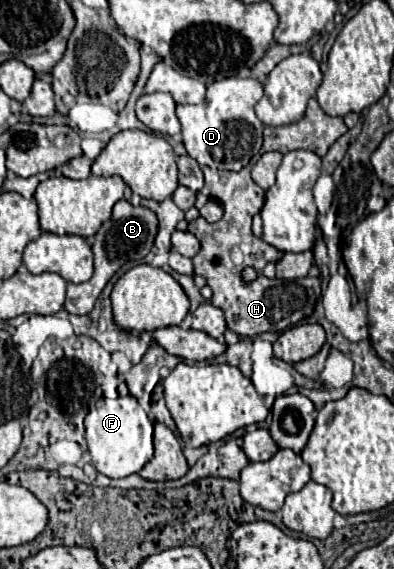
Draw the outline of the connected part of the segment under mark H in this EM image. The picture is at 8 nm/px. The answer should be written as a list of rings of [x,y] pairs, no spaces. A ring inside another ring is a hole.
[[[250,166],[240,172],[218,172],[212,168],[204,168],[204,178],[204,190],[208,190],[208,194],[216,198],[224,208],[224,216],[216,224],[208,224],[204,218],[198,218],[188,224],[188,230],[200,240],[202,246],[200,252],[192,258],[192,262],[194,272],[204,276],[214,292],[210,302],[224,310],[228,328],[238,336],[284,332],[286,328],[300,324],[314,312],[314,306],[320,298],[320,278],[306,276],[298,280],[268,280],[262,274],[262,268],[268,262],[280,260],[282,252],[256,238],[250,230],[252,216],[262,210],[262,204],[266,200],[266,192],[250,178]],[[244,268],[254,268],[258,274],[256,280],[244,282]]]

